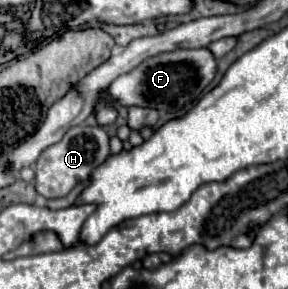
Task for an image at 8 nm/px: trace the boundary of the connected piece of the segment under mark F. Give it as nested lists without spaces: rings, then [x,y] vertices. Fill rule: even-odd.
[[[208,47],[202,49],[174,49],[170,53],[160,53],[142,61],[130,73],[116,77],[110,91],[110,101],[118,107],[144,107],[144,109],[158,109],[160,115],[168,113],[172,117],[180,117],[188,113],[198,99],[210,91],[210,85],[216,77],[218,61],[210,53]]]

